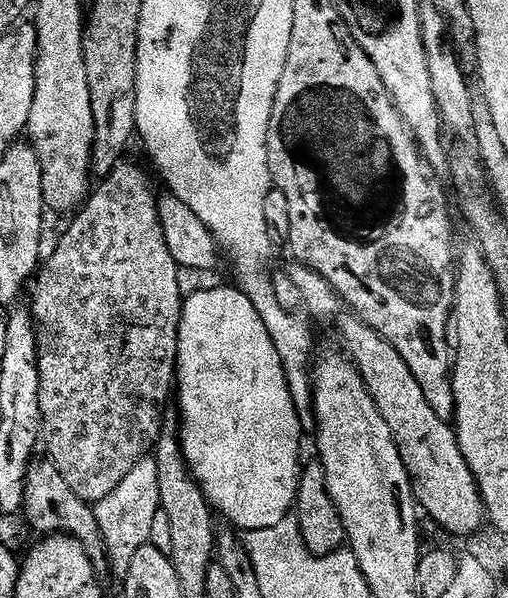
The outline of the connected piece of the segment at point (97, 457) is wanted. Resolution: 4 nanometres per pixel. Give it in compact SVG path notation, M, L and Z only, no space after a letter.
M123 161L111 169L110 174L101 180L102 183L91 190L84 206L73 216L70 228L62 235L62 240L54 247L54 252L41 264L36 275L34 291L34 307L32 314L34 326L38 328L38 368L40 369L40 413L42 414L42 439L44 451L50 462L60 469L60 477L68 481L68 486L80 496L85 503L98 503L124 477L128 477L128 469L136 465L136 461L147 458L153 452L154 445L162 435L162 421L166 402L171 402L172 392L176 387L178 369L178 326L182 320L182 304L184 297L180 293L178 280L179 265L168 253L168 241L164 241L164 229L160 223L158 212L158 195L146 176L142 167Z

